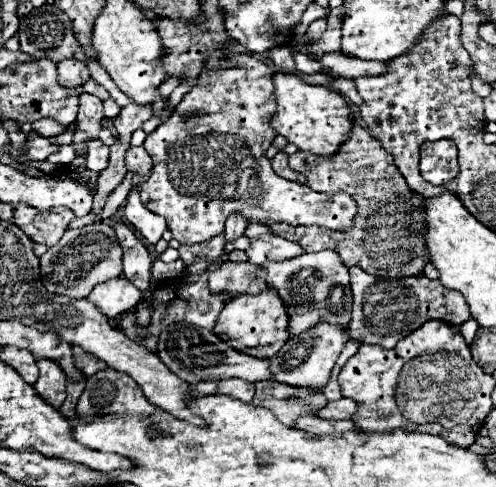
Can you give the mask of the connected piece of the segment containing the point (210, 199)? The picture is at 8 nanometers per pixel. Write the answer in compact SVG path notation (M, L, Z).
M235 52L235 54L227 56L227 62L235 62L235 64L231 68L205 68L199 74L199 78L197 78L197 82L201 82L201 84L195 84L195 88L183 96L183 100L179 102L179 106L175 108L171 118L149 134L145 142L143 142L143 148L149 152L149 156L153 160L153 170L151 170L149 178L141 186L141 200L143 200L145 208L155 212L155 214L159 214L159 216L163 216L167 220L167 226L169 226L173 238L179 240L181 244L199 244L199 242L207 242L213 236L221 234L223 232L223 224L225 224L225 220L227 220L227 216L231 212L239 212L247 222L273 220L273 222L285 222L285 224L291 224L291 226L311 226L311 224L315 224L315 226L325 226L329 230L347 230L347 228L351 228L353 218L357 214L357 204L355 204L355 200L349 194L345 194L345 192L335 192L335 194L311 192L311 188L307 188L305 184L283 180L281 176L277 176L273 172L269 160L265 158L265 150L271 146L271 142L275 138L275 130L269 126L269 118L275 112L273 82L271 82L273 70L263 60L259 60L255 54L239 54L239 52Z

